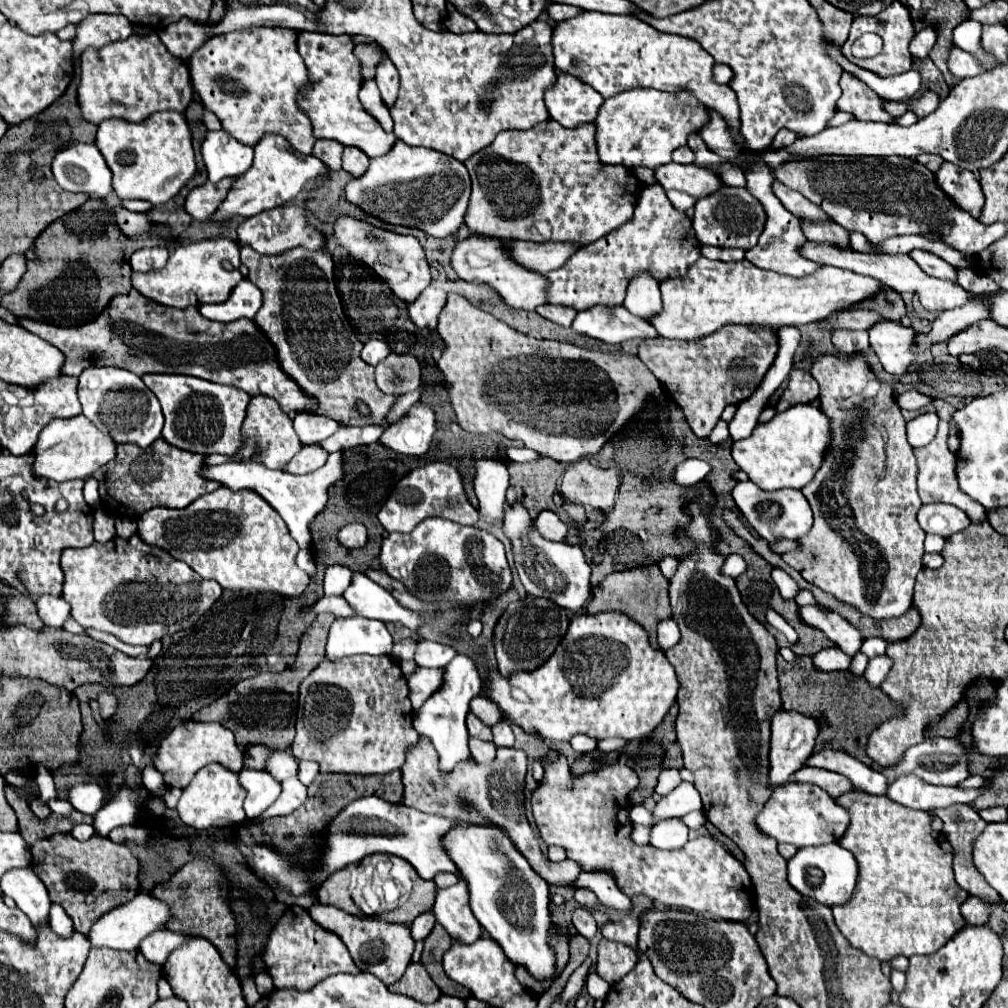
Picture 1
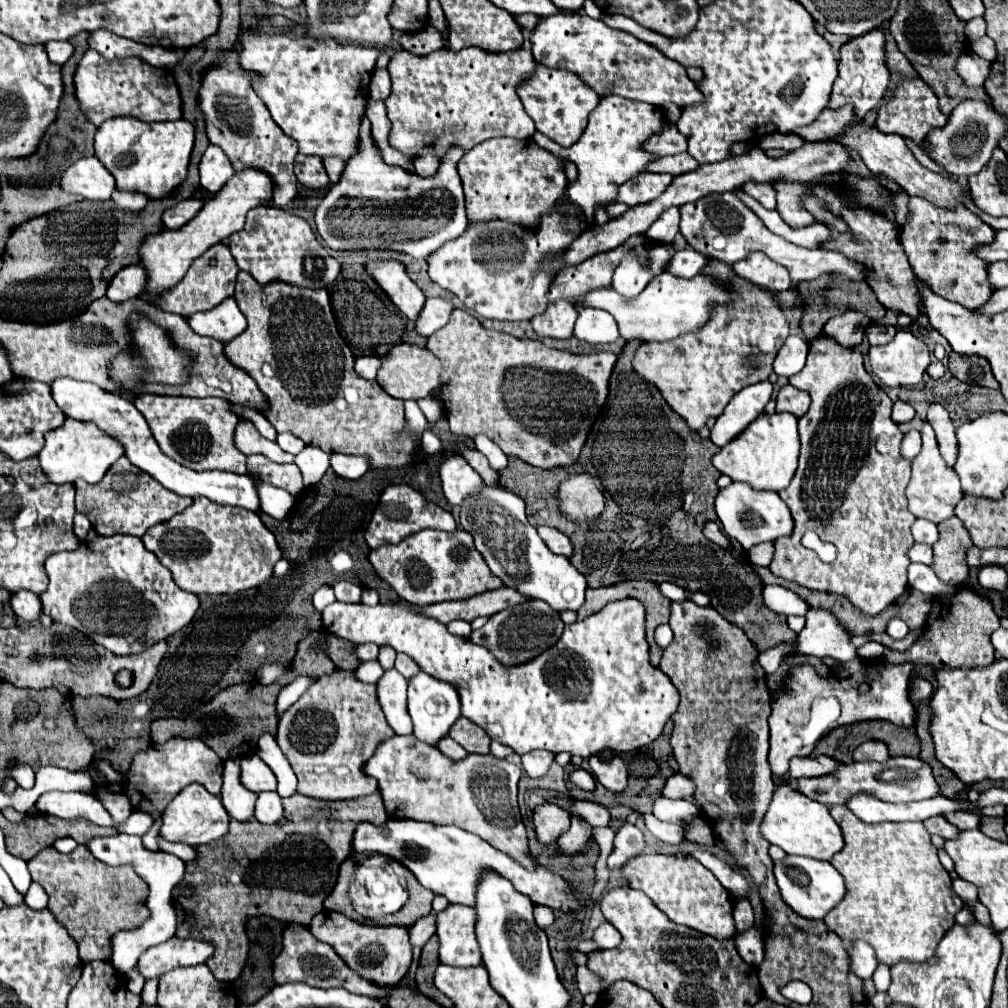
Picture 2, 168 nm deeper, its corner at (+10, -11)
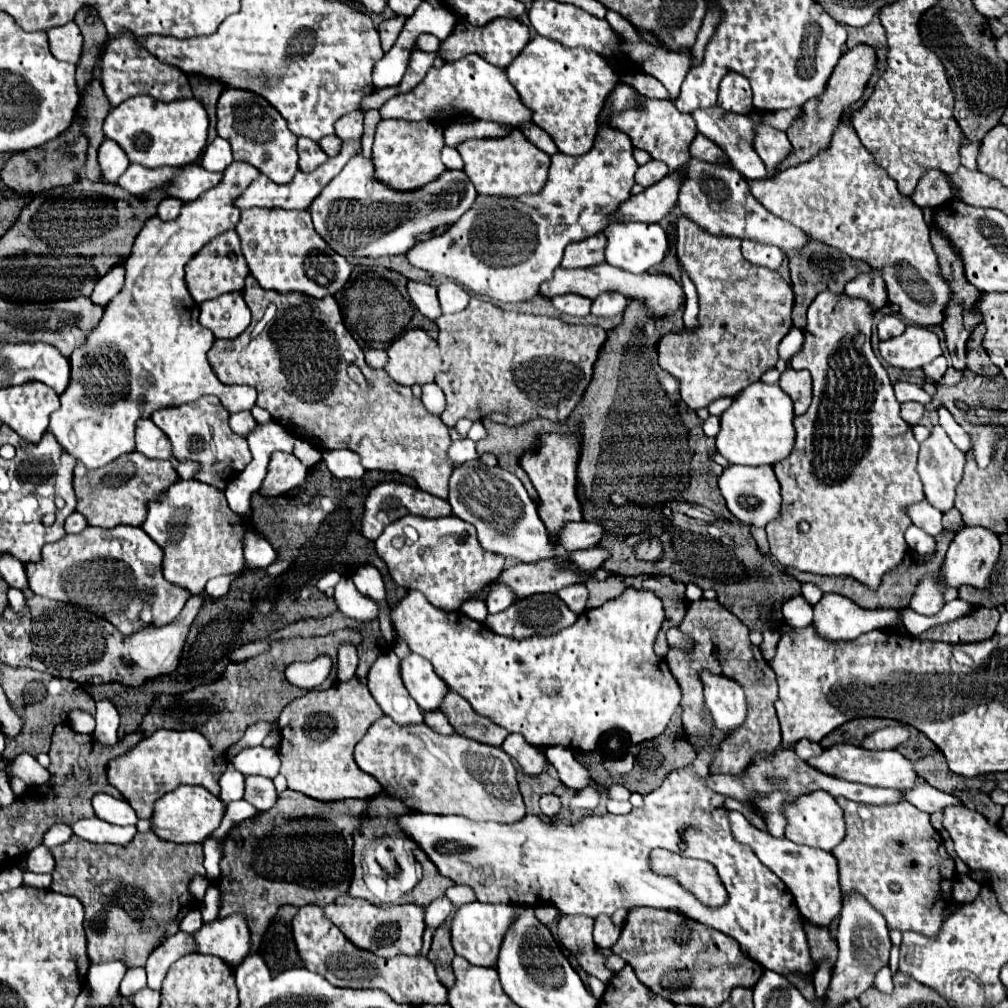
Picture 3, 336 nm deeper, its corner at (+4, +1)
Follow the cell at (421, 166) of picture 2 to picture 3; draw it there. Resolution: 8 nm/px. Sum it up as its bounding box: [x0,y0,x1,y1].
[441,146,463,170]

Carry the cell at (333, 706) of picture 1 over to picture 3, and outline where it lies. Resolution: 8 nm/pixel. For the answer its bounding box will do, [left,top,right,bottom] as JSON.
[277,678,383,802]

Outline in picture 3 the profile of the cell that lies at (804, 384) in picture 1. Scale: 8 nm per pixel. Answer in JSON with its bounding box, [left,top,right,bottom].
[779,368,811,416]

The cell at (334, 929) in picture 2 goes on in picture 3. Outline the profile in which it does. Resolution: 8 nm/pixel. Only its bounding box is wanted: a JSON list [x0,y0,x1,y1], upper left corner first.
[325,894,425,958]

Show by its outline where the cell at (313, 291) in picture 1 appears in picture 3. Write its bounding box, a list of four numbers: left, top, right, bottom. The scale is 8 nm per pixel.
[209,276,453,498]

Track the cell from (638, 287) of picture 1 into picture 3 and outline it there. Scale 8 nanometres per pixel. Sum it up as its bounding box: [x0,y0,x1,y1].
[603,222,669,274]

